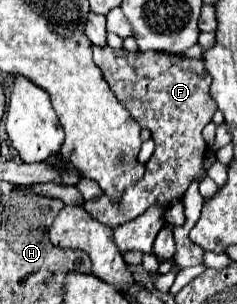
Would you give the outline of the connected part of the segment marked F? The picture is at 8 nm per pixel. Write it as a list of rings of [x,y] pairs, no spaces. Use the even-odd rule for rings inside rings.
[[[92,45],[94,51],[94,61],[102,69],[104,79],[108,85],[114,89],[116,97],[120,103],[130,111],[130,115],[142,125],[152,131],[152,139],[156,143],[156,151],[152,153],[150,161],[146,163],[146,173],[142,181],[138,181],[134,187],[124,191],[124,197],[120,203],[110,201],[106,195],[94,201],[86,201],[88,213],[96,217],[98,221],[104,221],[110,227],[122,225],[124,221],[130,221],[138,215],[142,215],[150,205],[154,203],[164,203],[168,205],[172,197],[182,197],[188,185],[202,173],[202,163],[206,155],[206,143],[202,139],[202,129],[212,121],[214,111],[218,109],[216,103],[212,103],[210,97],[210,81],[212,77],[208,75],[204,61],[202,59],[190,59],[190,57],[178,57],[178,55],[168,55],[168,53],[158,53],[158,51],[136,51],[130,53],[126,49],[112,49],[112,47],[96,47]]]

